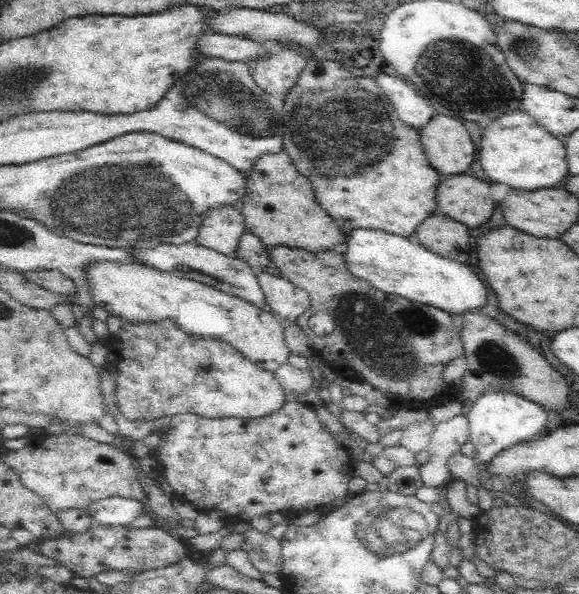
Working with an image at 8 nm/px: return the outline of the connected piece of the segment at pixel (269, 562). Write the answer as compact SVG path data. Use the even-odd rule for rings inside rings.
M247 528L244 537L245 542L241 548L261 574L282 573L281 557L279 557L281 541L278 538L273 538L269 533Z

